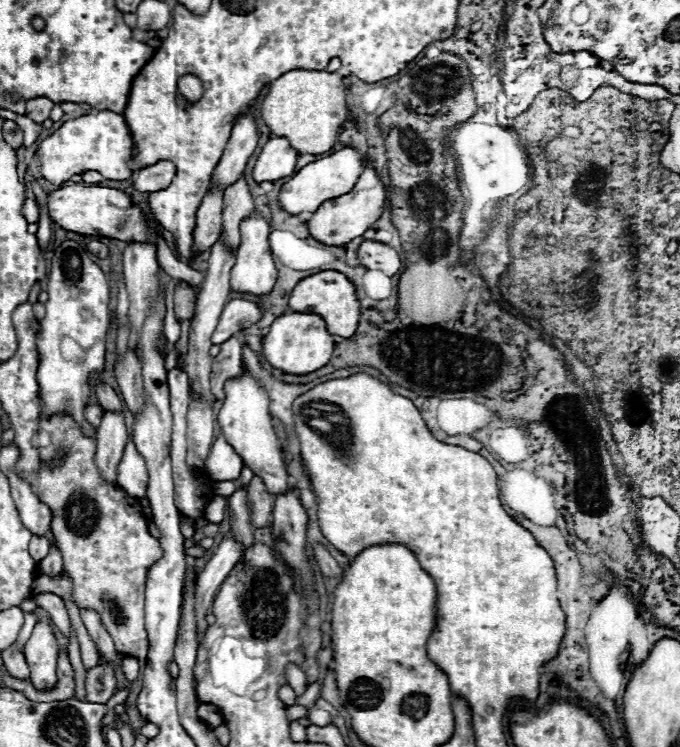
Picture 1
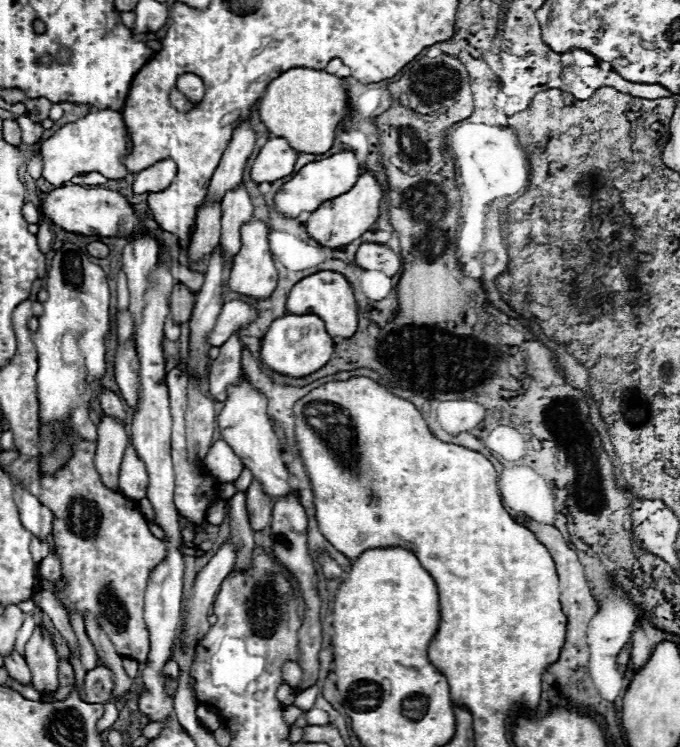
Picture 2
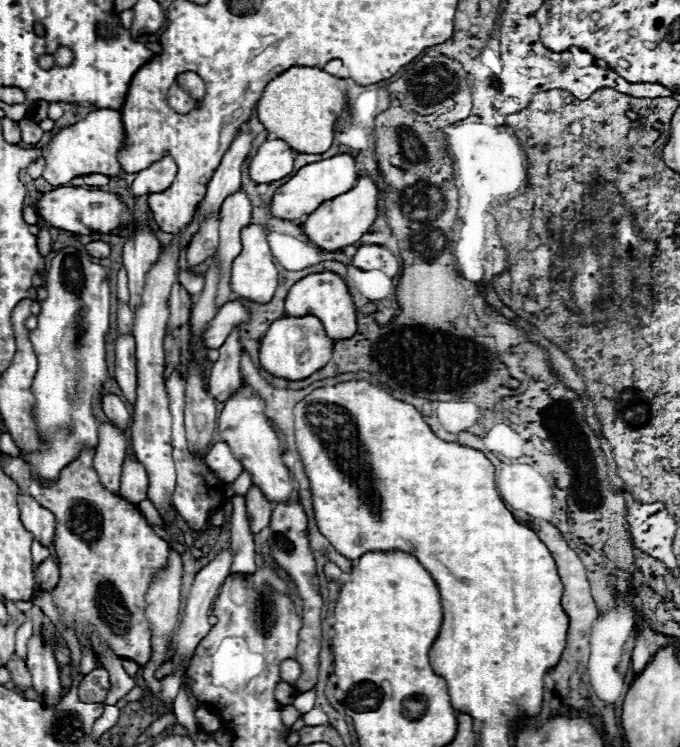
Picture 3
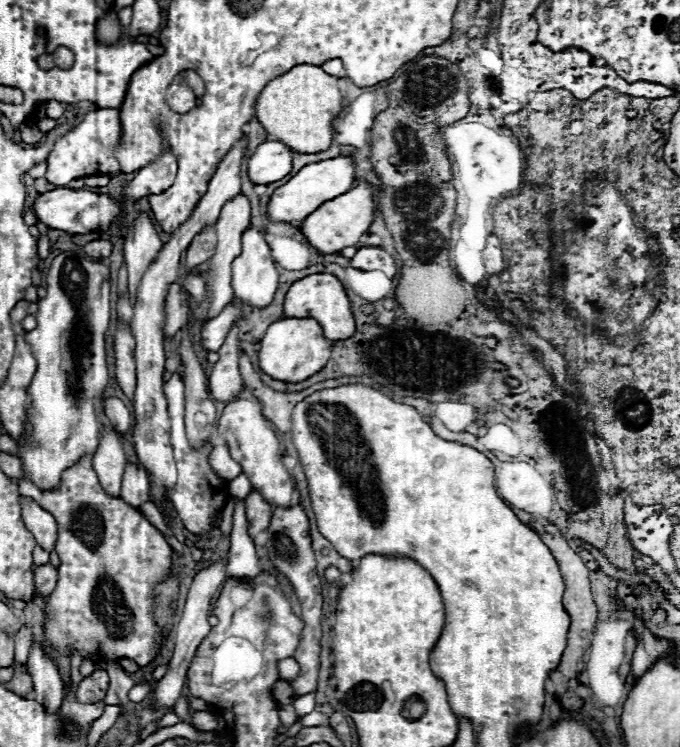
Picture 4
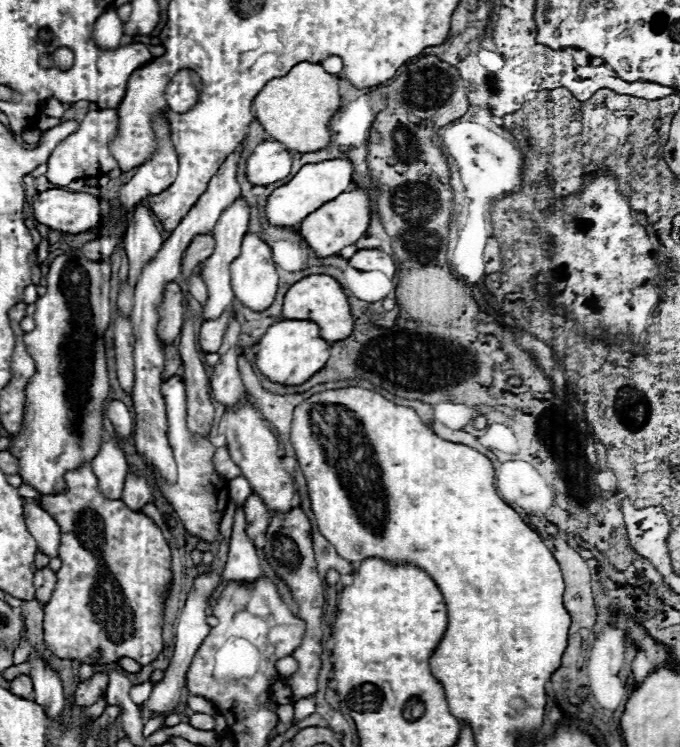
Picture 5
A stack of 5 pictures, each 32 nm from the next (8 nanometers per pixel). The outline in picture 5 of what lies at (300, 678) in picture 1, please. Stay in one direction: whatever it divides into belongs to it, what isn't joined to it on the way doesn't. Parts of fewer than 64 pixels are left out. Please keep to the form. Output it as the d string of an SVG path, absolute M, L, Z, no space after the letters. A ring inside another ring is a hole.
M286 656L286 658L276 660L276 670L278 670L278 674L282 678L288 678L288 676L292 676L298 670L298 664L296 664L296 660L292 656Z

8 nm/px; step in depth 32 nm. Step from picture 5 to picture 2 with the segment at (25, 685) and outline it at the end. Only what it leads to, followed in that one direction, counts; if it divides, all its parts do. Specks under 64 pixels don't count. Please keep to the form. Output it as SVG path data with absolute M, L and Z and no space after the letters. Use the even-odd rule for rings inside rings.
M14 650L6 660L4 660L4 668L8 670L10 678L16 680L16 682L24 682L26 686L30 684L30 670L24 662L24 658Z

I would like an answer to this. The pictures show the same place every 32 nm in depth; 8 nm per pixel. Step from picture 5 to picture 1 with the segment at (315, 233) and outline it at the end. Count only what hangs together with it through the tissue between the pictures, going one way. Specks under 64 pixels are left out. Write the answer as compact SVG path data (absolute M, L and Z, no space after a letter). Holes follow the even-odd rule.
M364 166L364 172L360 174L356 186L348 194L342 194L338 198L332 198L332 200L324 202L310 216L310 220L308 220L310 236L316 238L318 242L326 244L326 246L344 246L344 244L352 242L354 238L362 236L380 218L384 196L386 196L386 190L384 190L382 182L378 180L374 168L372 166Z

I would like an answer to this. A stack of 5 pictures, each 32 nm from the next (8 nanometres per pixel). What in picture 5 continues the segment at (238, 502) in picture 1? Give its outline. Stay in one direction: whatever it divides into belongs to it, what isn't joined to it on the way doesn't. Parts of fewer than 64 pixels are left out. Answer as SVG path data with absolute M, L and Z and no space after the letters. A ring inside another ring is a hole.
M236 510L234 516L234 532L230 540L230 554L228 562L222 572L222 582L238 582L238 584L254 584L256 578L262 576L256 548L246 536L246 520L244 512Z

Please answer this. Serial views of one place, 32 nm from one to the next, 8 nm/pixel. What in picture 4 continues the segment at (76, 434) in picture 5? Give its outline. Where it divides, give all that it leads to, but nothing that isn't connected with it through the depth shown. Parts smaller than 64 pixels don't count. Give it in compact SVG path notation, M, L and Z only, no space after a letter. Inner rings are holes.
M76 250L58 254L46 276L48 294L38 300L36 328L26 334L38 368L28 386L32 398L28 408L30 442L16 442L16 456L22 460L24 476L40 490L60 486L62 472L80 462L82 456L94 456L100 444L98 406L106 398L108 384L104 352L104 334L110 322L108 278L108 266L92 262Z

